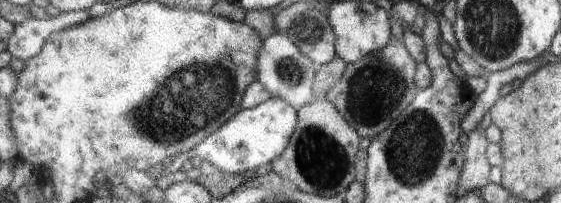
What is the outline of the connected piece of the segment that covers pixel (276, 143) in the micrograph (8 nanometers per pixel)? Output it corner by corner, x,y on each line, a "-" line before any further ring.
269,98
257,107
241,109
240,115
232,119
227,126
208,137
193,154
212,165
213,173
224,176
240,174
256,167
271,165
291,142
294,129
298,126
298,111
286,101

